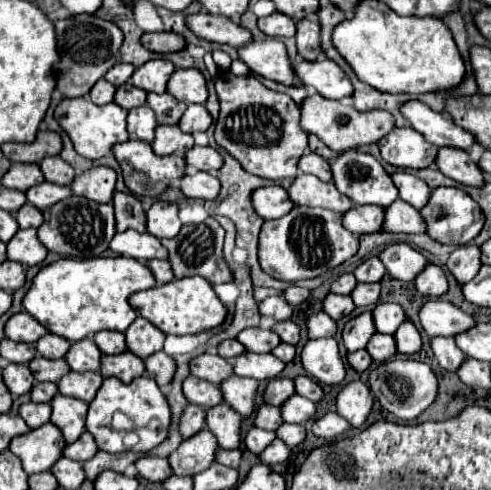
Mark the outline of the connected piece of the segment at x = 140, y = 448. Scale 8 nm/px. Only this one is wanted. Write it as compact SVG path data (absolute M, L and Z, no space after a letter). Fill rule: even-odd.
M108 377L108 379L104 379L98 395L90 403L88 419L86 419L86 429L88 429L88 433L94 435L98 447L102 451L108 451L108 453L126 451L124 435L128 431L112 427L114 413L118 413L118 411L124 413L132 421L132 431L138 433L138 437L140 437L138 445L134 445L134 449L138 453L148 453L148 451L152 451L154 447L158 447L160 443L164 443L168 439L168 429L170 429L170 423L172 423L172 413L168 409L166 395L160 391L156 381L152 381L152 377L138 377L132 383L122 383L118 377Z

